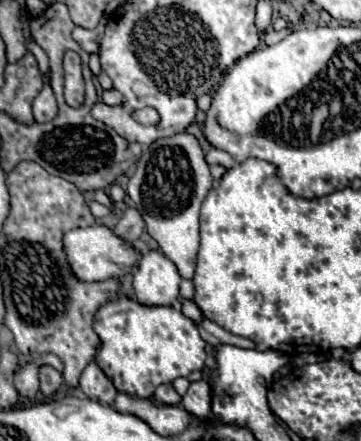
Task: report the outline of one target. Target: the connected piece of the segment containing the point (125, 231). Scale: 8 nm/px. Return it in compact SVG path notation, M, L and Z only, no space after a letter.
M128 208L124 212L124 216L122 216L122 220L116 224L114 234L118 238L122 238L124 242L132 244L134 240L138 240L138 236L142 234L142 230L144 230L144 220L140 218L138 210L136 208Z

